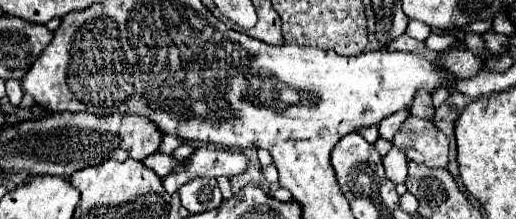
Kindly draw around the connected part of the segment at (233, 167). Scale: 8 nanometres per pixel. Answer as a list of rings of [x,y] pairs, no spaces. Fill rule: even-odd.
[[[198,147],[188,157],[186,163],[178,165],[176,171],[172,171],[164,179],[166,191],[172,195],[176,193],[184,183],[196,177],[234,177],[246,169],[246,157],[242,151],[226,151],[226,149],[212,149],[212,147]]]

